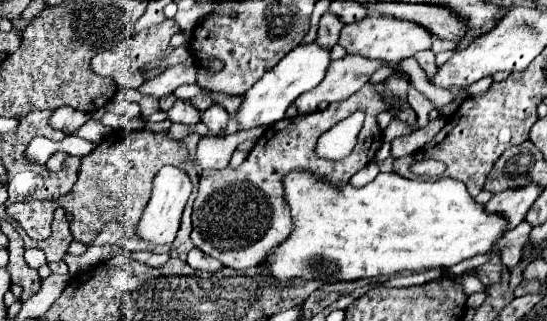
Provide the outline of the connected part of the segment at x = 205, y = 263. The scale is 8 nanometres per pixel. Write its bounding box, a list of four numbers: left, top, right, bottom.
[187,248,223,272]

